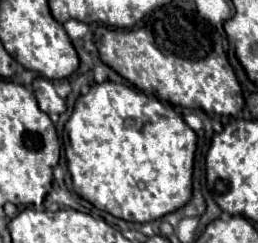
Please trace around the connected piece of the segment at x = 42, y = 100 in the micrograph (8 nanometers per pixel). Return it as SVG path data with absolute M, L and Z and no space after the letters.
M44 77L34 79L32 89L34 89L34 95L36 95L36 99L38 99L38 105L40 105L40 109L42 109L44 113L50 115L50 113L64 113L64 111L66 111L64 99L58 97L54 85L52 85L48 79L44 79Z

